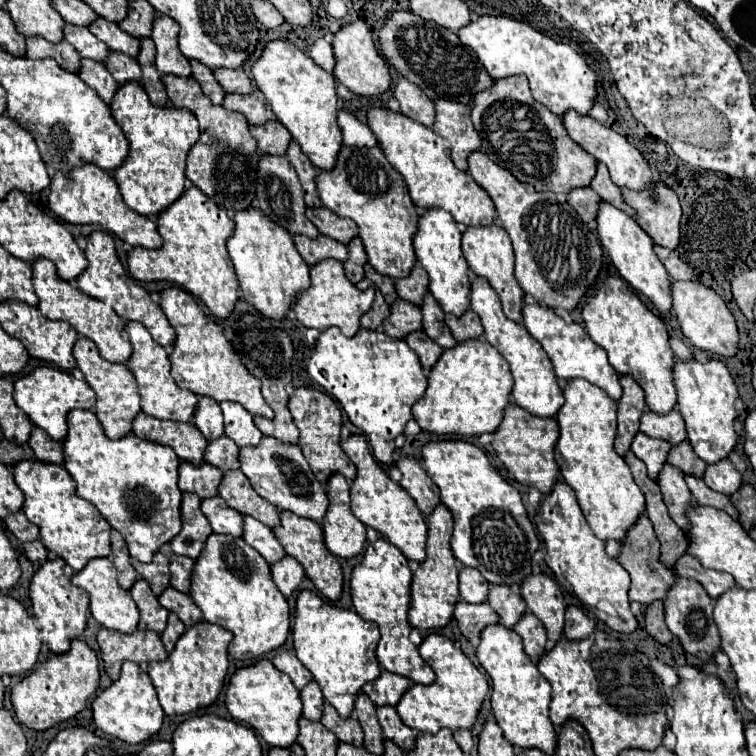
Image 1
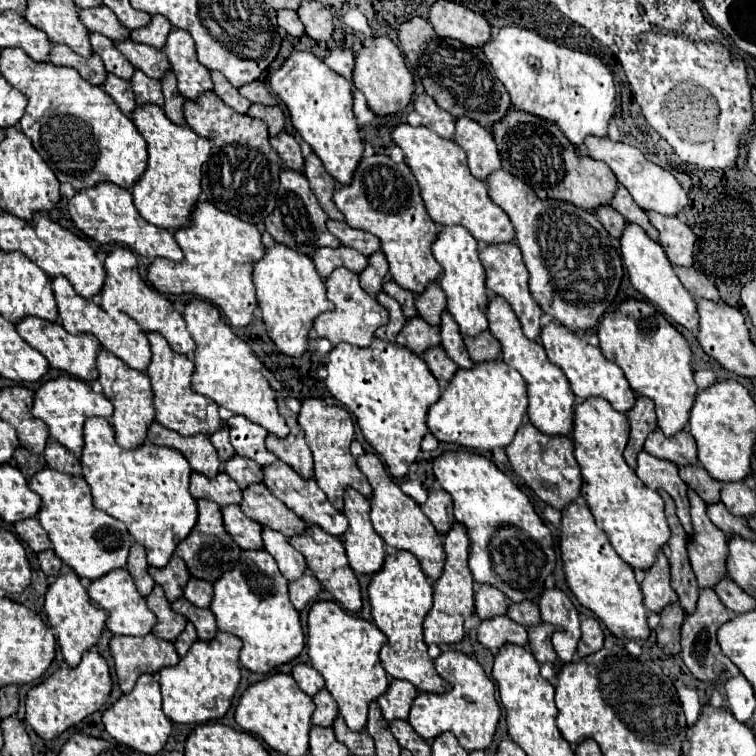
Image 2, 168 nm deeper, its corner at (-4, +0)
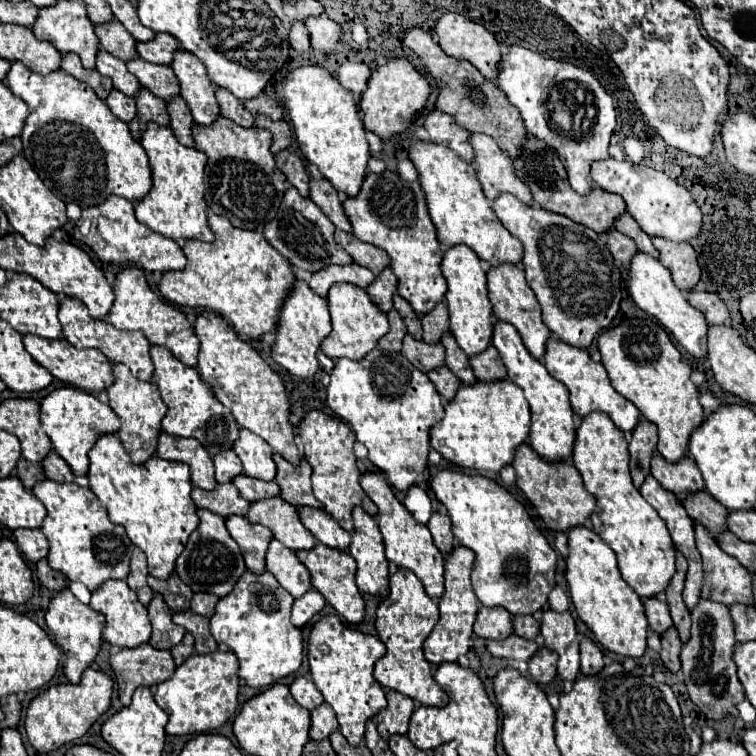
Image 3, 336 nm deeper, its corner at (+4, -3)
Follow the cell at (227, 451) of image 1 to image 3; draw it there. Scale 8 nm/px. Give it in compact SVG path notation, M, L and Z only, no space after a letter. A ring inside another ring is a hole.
M237 475L237 479L233 479L233 485L239 489L241 497L247 499L249 503L279 495L279 487L275 481L263 481L263 479L253 479L247 475Z

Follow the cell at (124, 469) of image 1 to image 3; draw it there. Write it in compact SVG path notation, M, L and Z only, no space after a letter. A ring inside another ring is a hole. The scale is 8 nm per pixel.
M115 433L99 435L97 443L89 451L89 471L87 471L89 487L101 501L101 505L107 509L109 519L113 523L119 523L125 527L129 539L147 555L149 573L157 579L167 579L173 573L175 561L185 547L191 531L199 525L199 519L195 515L197 507L191 501L191 479L189 479L189 467L185 463L169 463L159 457L151 457L149 461L135 465L127 459L127 453Z

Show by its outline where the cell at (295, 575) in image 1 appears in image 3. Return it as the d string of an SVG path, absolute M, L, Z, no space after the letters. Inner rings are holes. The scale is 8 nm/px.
M309 589L305 595L297 597L293 601L293 609L291 609L291 623L297 627L303 627L315 613L319 613L325 605L325 599L321 597L319 591Z

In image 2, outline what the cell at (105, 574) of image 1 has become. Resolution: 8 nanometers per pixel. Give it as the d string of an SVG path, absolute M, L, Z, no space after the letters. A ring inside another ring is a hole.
M125 568L117 570L117 572L109 572L105 574L101 580L93 580L89 586L89 596L105 610L109 610L109 618L107 618L107 628L115 634L115 636L145 636L151 632L151 628L155 626L155 614L149 610L145 598L137 592L133 578L129 576L129 572Z

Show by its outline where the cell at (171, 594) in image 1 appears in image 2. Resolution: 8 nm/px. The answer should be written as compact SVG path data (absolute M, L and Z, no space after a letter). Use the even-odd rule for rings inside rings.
M187 598L183 600L177 600L171 604L171 608L179 614L183 614L189 622L193 622L193 626L197 628L197 634L199 634L199 640L203 642L209 642L217 636L217 626L215 626L215 616L211 610L205 610L205 608L197 608L193 606Z

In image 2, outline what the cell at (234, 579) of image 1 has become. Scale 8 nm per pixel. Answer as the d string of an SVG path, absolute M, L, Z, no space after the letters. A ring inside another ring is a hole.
M243 550L239 566L225 572L225 576L213 584L215 596L211 612L217 618L217 626L221 632L241 638L243 650L239 660L255 674L269 674L277 666L295 660L305 646L299 612L289 600L287 584L267 550Z

